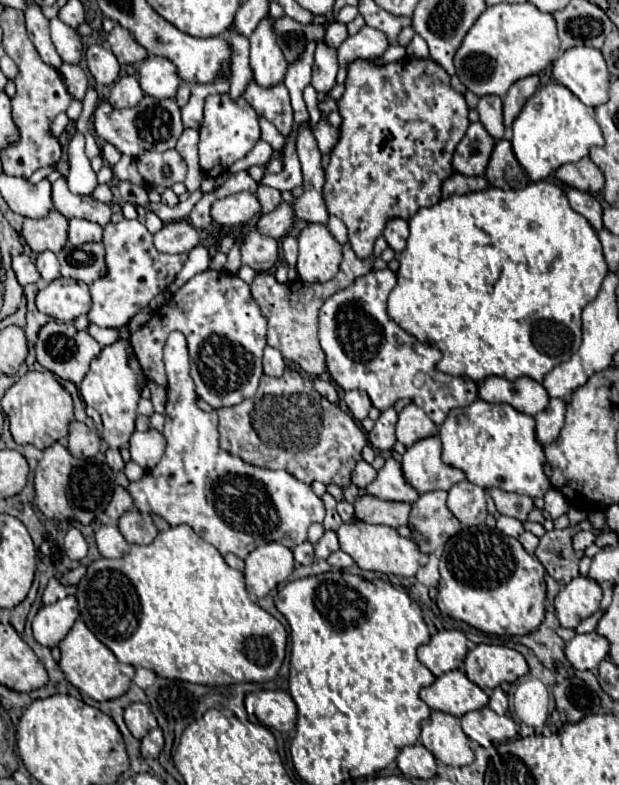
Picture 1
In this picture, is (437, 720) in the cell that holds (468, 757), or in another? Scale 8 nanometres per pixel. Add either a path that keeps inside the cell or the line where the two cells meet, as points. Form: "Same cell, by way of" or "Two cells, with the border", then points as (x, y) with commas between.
Same cell, by way of (458, 748)

